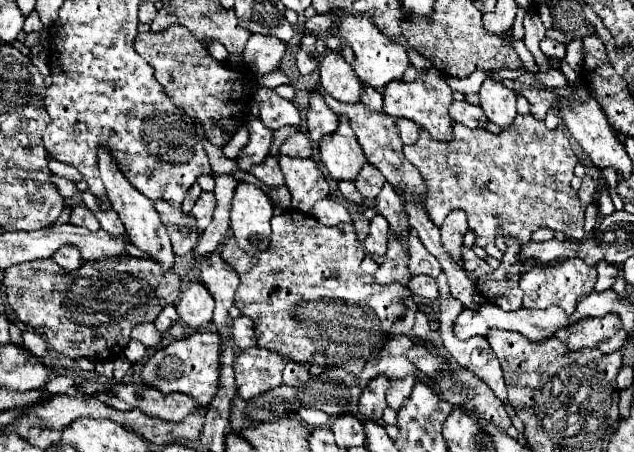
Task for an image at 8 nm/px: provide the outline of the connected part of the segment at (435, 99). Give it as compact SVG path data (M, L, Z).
M413 48L408 49L407 54L410 63L419 69L419 77L413 83L405 83L405 81L387 83L387 87L383 91L383 111L393 117L405 117L405 119L415 121L419 127L427 129L431 133L431 137L437 141L449 141L449 137L453 135L451 133L453 121L451 121L447 109L449 109L449 101L453 101L453 97L451 97L451 89L447 85L447 77L433 63L429 63L429 59Z

